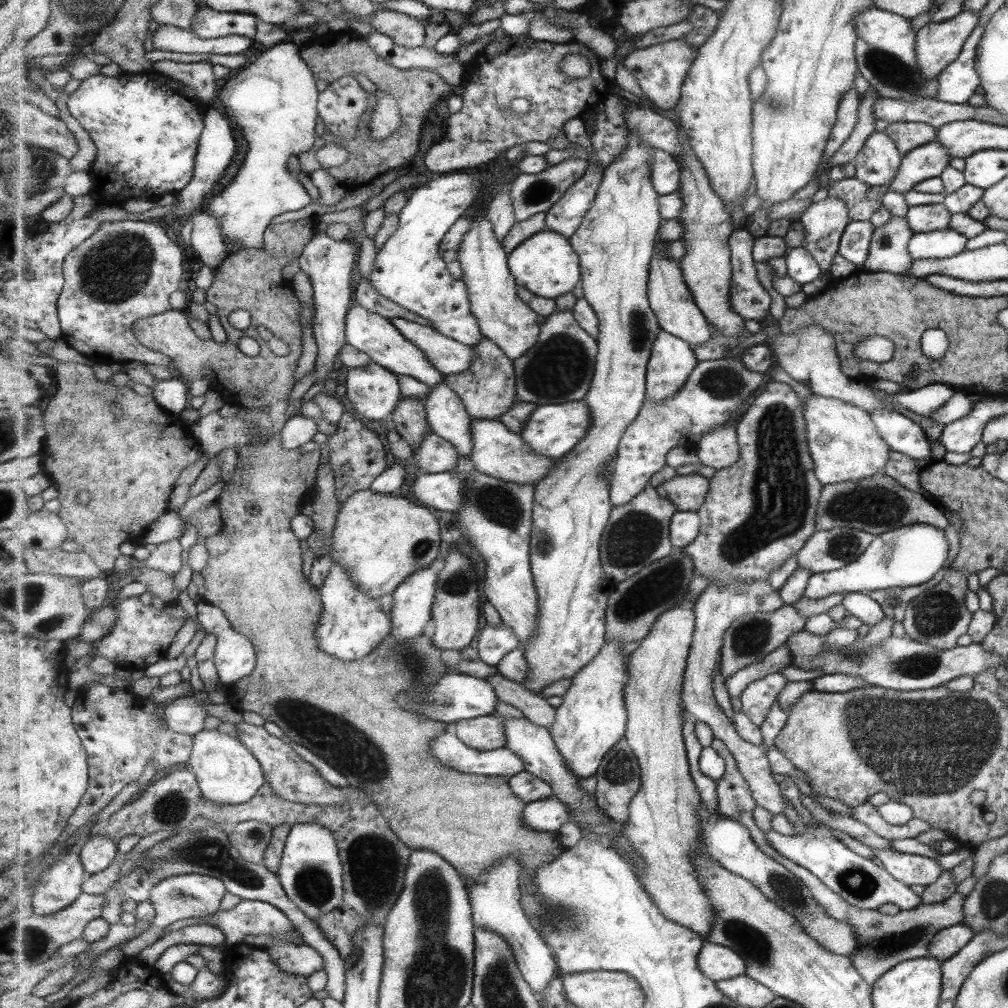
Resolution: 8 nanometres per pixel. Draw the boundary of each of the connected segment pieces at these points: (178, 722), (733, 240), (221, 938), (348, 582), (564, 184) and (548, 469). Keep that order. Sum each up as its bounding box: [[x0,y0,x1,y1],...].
[[164,694,207,734],[730,228,773,321],[142,924,226,968],[316,557,394,660],[510,158,587,222],[472,419,560,487]]

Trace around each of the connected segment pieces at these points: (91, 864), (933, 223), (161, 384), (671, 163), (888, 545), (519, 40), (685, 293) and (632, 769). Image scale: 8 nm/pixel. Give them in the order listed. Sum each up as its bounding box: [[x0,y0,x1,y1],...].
[[79,836,119,875],[906,203,951,233],[153,378,189,416],[652,149,682,196],[803,524,947,602],[423,33,612,175],[648,239,713,348],[595,738,642,823]]

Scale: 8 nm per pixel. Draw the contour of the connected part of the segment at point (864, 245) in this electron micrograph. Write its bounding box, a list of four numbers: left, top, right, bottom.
[838,220,874,270]

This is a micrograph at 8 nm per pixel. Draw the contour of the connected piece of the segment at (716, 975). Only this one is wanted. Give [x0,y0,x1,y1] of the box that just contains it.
[699,941,748,983]

